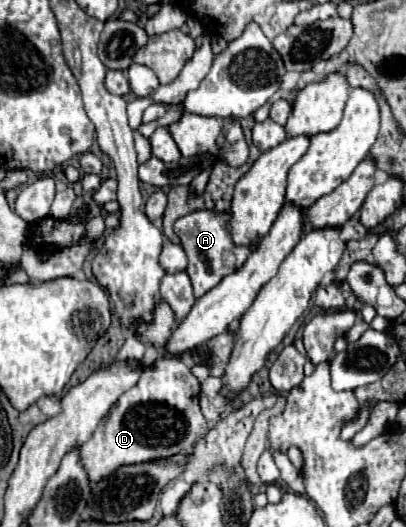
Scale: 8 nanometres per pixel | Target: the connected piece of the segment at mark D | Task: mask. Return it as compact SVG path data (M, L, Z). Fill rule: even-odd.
M156 360L152 368L142 372L138 384L120 396L120 400L102 418L92 438L82 446L80 454L88 478L98 482L126 464L142 464L192 452L194 444L208 432L198 396L200 382L186 360Z

